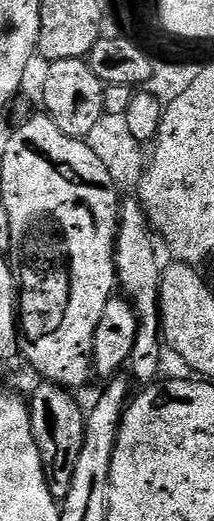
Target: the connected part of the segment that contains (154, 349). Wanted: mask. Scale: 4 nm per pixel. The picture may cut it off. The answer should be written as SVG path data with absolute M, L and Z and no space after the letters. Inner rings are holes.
M138 199L122 201L121 217L118 221L118 234L114 258L116 260L118 285L124 288L124 295L133 304L138 315L135 348L129 361L132 377L141 384L154 383L161 374L163 352L160 329L161 272L163 266L157 262L156 241L151 236L151 225Z

